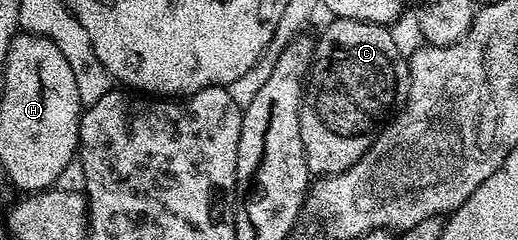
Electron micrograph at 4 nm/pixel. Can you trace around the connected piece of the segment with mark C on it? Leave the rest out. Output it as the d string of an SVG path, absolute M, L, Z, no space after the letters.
M343 17L331 20L331 25L317 38L314 47L314 63L310 66L304 86L302 110L300 111L300 139L306 156L306 166L311 174L329 175L344 171L372 147L378 134L406 104L410 90L410 63L408 57L399 53L389 28L373 25L367 21L353 21Z

